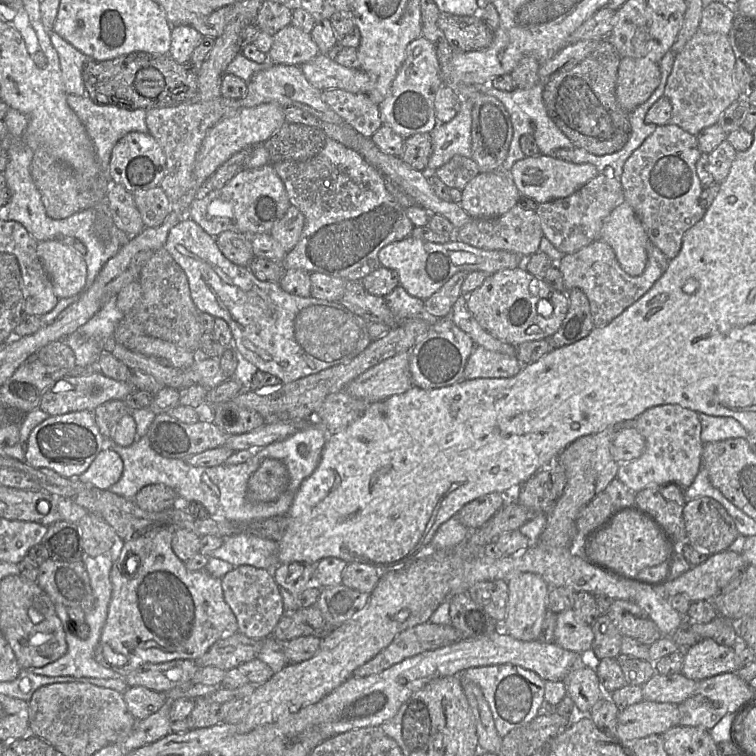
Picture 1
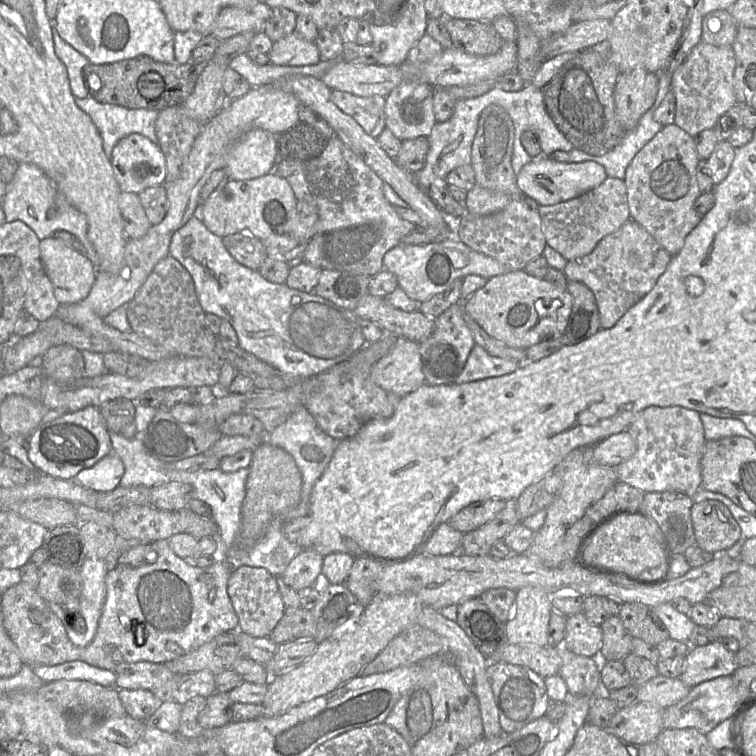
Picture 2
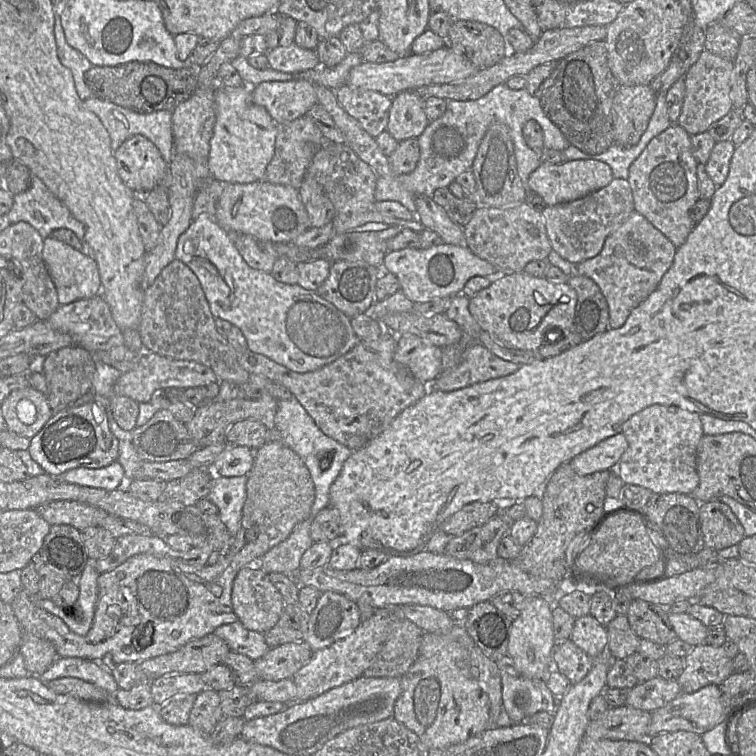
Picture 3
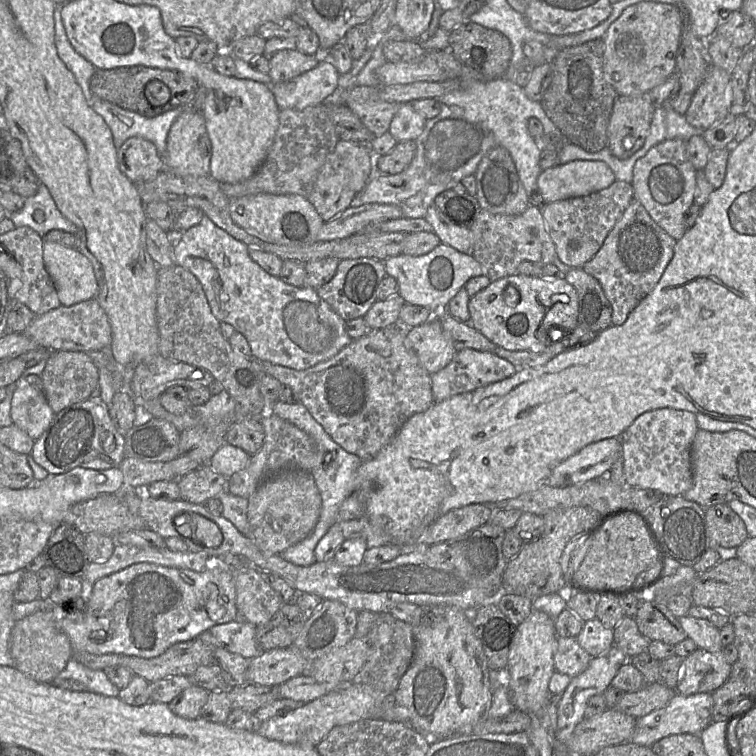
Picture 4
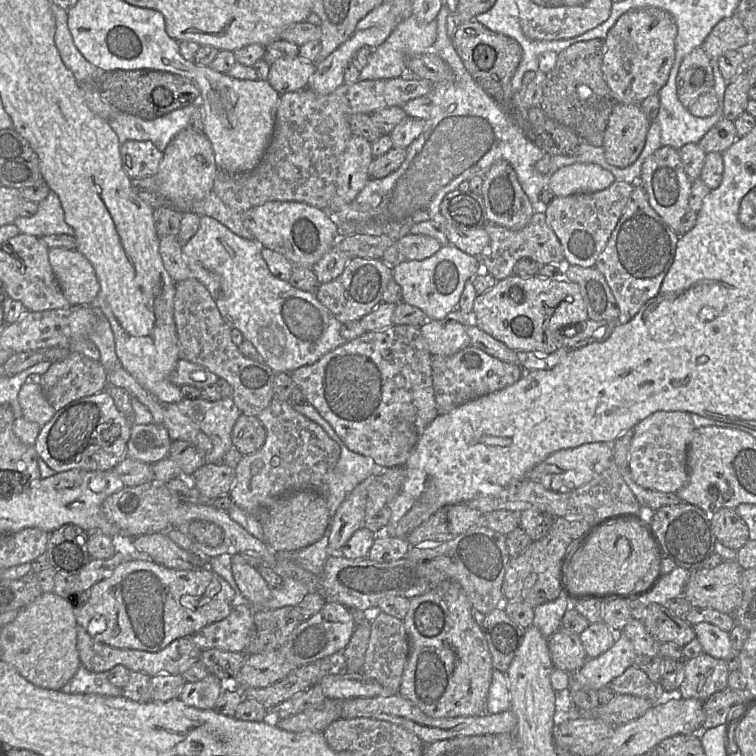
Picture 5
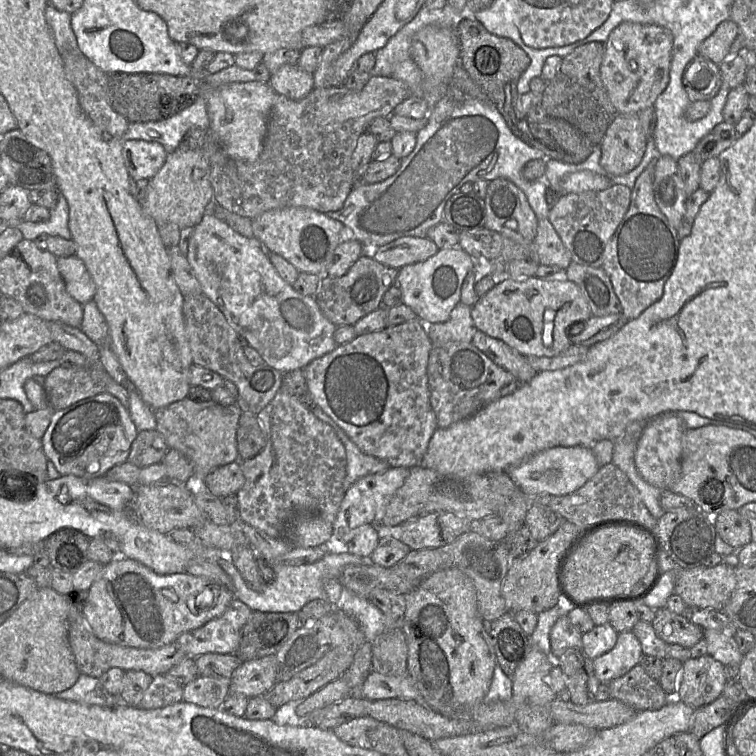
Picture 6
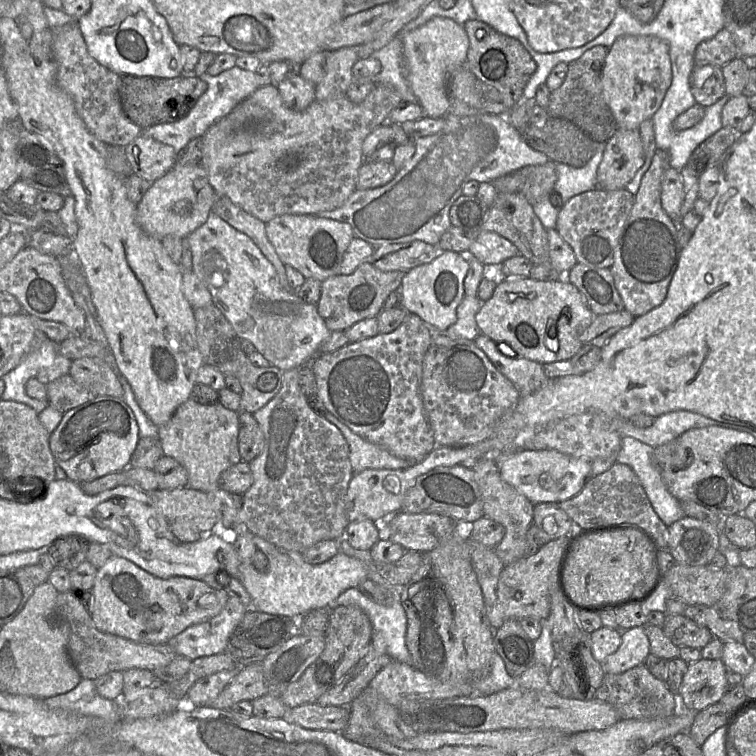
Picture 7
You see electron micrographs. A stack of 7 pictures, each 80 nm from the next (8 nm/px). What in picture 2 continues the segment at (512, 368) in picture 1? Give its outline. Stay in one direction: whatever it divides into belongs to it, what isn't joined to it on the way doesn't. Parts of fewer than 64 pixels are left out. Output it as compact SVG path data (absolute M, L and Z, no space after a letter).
M475 344L454 383L462 384L507 375L514 372L519 366L519 363L515 361L492 356L481 346Z

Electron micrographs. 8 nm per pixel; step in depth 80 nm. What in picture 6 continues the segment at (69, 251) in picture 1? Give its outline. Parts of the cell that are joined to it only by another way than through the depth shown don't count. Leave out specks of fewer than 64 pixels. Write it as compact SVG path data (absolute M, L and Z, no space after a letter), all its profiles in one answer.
M76 255L57 257L57 267L72 298L80 304L93 300L96 286L80 258Z

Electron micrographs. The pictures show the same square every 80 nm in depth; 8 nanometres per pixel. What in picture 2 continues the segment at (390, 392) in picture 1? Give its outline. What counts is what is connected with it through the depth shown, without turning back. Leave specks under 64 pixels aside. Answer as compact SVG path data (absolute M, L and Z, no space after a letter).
M398 338L393 348L370 373L371 380L383 390L404 396L425 383L419 344Z

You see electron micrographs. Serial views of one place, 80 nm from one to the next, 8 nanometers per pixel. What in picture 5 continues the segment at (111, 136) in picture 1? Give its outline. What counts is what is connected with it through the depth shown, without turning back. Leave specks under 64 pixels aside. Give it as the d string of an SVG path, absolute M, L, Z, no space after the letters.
M190 104L153 120L119 112L110 118L108 123L120 144L128 140L150 141L163 152L173 137L188 127L195 109L196 104Z

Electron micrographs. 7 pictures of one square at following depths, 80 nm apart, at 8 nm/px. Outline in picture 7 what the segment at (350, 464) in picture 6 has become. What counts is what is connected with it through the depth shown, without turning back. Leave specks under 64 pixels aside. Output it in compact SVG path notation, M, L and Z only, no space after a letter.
M329 413L318 415L335 425L344 436L349 445L349 459L354 474L366 469L405 469L416 463L398 458L378 445L363 439Z

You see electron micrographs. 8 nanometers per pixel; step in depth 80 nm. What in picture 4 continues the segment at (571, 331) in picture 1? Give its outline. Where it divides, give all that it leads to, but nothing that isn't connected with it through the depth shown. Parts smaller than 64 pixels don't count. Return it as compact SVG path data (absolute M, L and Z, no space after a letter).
M581 267L571 268L565 279L578 293L578 325L595 332L612 326L612 307L599 281Z

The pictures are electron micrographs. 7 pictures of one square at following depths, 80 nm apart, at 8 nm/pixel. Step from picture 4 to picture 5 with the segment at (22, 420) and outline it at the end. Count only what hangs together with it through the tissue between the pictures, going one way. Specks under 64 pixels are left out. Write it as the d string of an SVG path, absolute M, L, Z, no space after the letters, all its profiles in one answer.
M25 382L19 390L18 402L22 417L43 427L55 411L48 403L40 385Z

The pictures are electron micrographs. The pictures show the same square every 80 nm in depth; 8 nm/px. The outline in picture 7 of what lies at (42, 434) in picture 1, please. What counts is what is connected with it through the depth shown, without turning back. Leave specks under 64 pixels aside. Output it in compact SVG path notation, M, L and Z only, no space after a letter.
M96 396L63 413L59 425L50 433L49 447L67 479L83 484L129 467L139 439L135 416L123 398Z

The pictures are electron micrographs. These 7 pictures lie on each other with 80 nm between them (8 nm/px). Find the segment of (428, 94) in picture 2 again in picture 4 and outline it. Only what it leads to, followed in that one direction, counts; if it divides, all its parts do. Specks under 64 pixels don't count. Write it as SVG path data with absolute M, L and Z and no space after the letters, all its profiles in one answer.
M402 103L391 121L389 133L397 143L415 141L423 132L426 121L410 103Z

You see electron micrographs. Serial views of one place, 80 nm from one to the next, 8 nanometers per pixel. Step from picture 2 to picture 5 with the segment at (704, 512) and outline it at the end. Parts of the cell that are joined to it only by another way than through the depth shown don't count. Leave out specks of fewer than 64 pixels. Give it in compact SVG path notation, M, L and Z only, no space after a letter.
M721 508L710 514L716 539L725 547L738 550L749 540L749 530L735 508Z

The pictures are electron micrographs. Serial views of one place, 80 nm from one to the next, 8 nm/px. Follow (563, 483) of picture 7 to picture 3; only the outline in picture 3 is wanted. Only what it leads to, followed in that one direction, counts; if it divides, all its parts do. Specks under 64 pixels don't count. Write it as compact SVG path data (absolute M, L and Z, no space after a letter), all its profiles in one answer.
M620 432L578 454L569 463L579 475L612 470L616 468L627 448L628 441L625 435Z

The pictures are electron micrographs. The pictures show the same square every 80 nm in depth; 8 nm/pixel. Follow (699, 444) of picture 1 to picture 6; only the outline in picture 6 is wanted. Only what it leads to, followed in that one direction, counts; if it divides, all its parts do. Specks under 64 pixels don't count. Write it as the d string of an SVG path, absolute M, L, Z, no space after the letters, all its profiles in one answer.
M662 413L647 421L635 450L635 465L641 477L652 486L668 490L681 474L682 437L686 427L675 413Z

